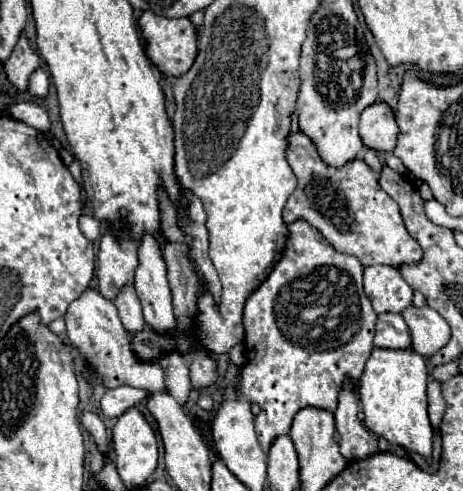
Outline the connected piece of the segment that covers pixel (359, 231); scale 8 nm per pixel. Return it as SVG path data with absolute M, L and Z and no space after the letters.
M289 132L285 154L293 174L299 180L299 186L293 190L283 210L285 224L295 220L309 222L337 252L357 256L363 266L387 264L397 268L399 264L421 260L423 252L407 234L397 202L381 190L377 174L363 160L355 158L341 168L327 166L311 138L303 132Z

